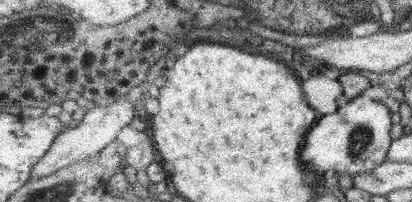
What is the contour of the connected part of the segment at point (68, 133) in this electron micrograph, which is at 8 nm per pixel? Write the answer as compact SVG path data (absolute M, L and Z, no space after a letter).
M123 96L110 106L89 107L83 120L76 127L68 127L66 131L62 131L56 137L55 143L48 151L48 155L44 156L39 164L36 164L34 171L32 171L31 180L28 180L28 182L38 178L46 178L46 176L59 172L62 168L68 167L74 162L98 156L108 144L116 141L122 129L134 120L133 103L128 101L127 96Z

